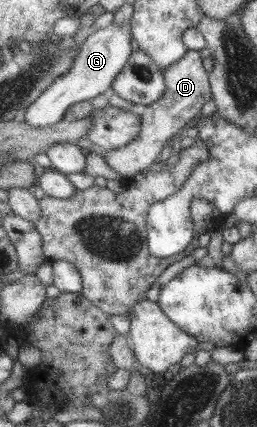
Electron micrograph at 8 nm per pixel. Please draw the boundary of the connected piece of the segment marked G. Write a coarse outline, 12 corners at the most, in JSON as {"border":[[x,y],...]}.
{"border":[[130,24],[78,45],[70,68],[27,107],[33,127],[109,93],[131,51]]}

